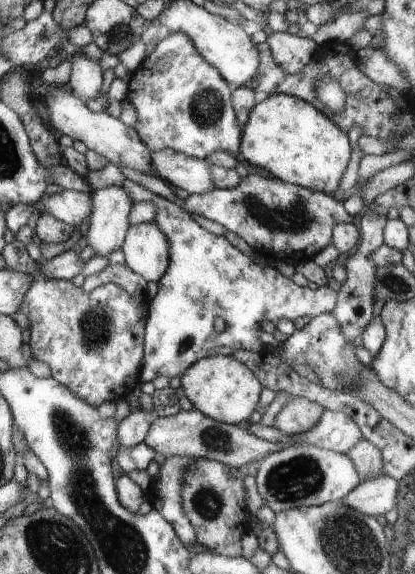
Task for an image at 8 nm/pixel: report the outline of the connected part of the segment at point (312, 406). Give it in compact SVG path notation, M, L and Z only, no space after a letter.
M293 397L276 416L273 427L286 435L301 434L315 427L326 411L320 404L306 398Z

